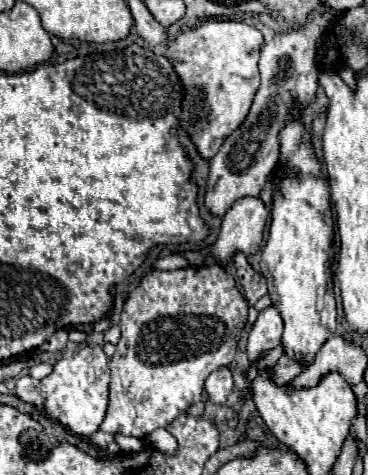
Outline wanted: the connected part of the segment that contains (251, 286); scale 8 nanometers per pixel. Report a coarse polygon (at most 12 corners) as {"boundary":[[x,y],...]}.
{"boundary":[[236,252],[236,274],[250,302],[248,326],[258,318],[254,302],[266,294],[266,282],[250,268],[246,256]]}

